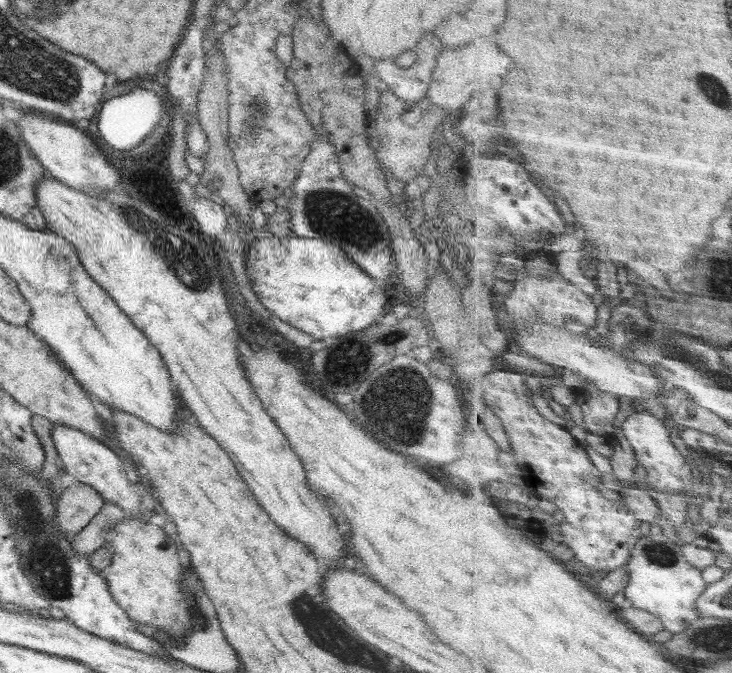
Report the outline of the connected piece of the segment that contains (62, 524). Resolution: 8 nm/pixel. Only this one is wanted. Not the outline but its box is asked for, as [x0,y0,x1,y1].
[54,482,105,536]

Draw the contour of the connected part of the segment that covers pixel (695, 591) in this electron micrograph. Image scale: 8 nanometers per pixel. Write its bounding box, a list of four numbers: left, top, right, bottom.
[623,534,710,635]

